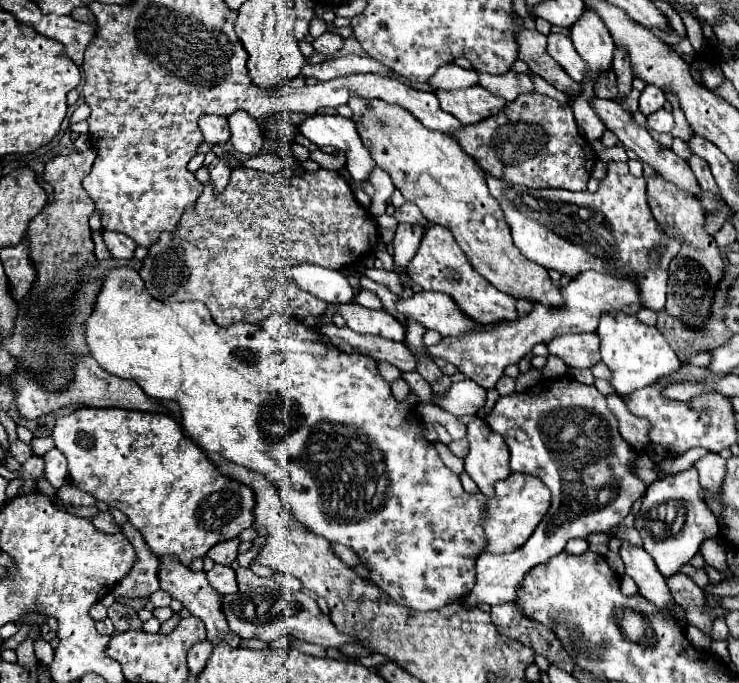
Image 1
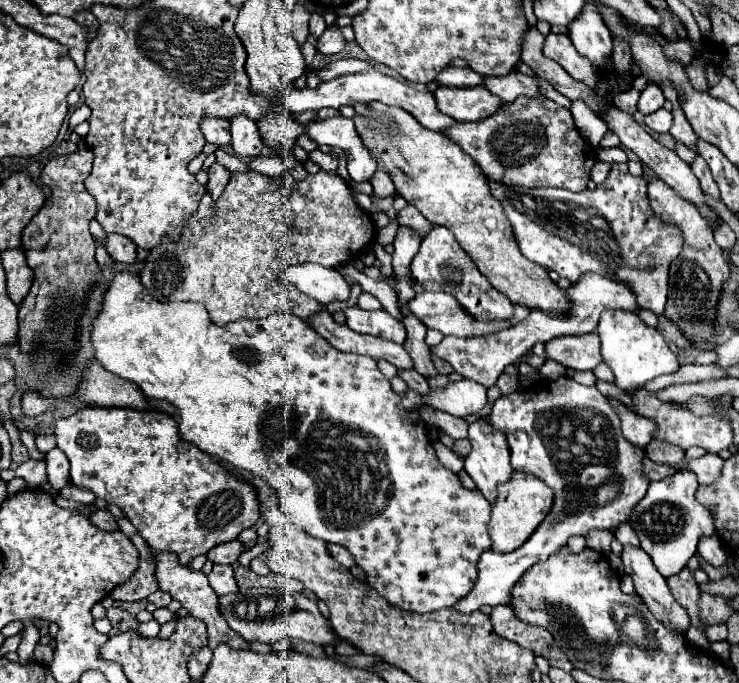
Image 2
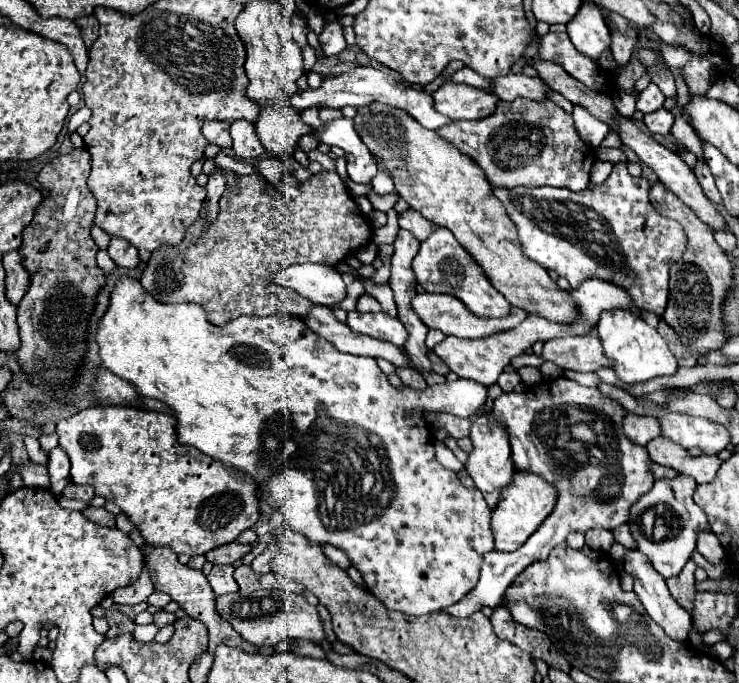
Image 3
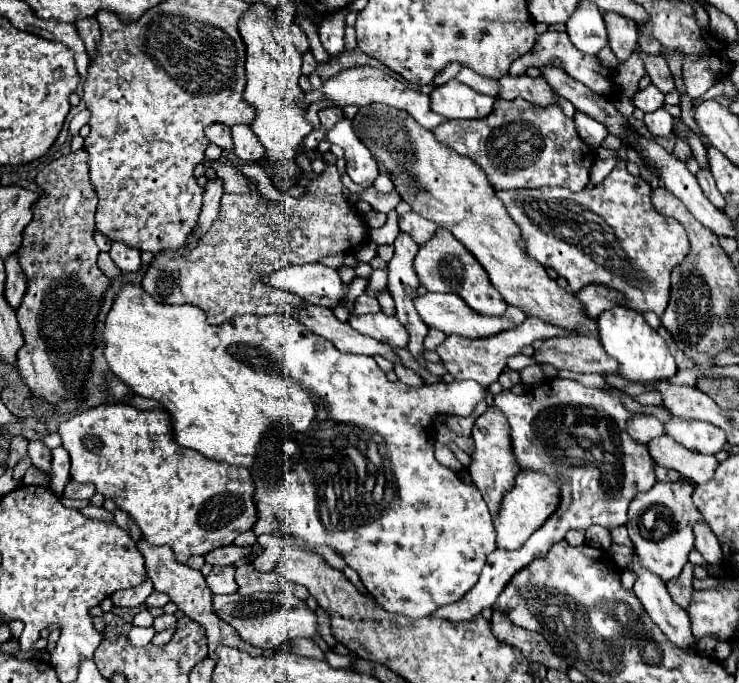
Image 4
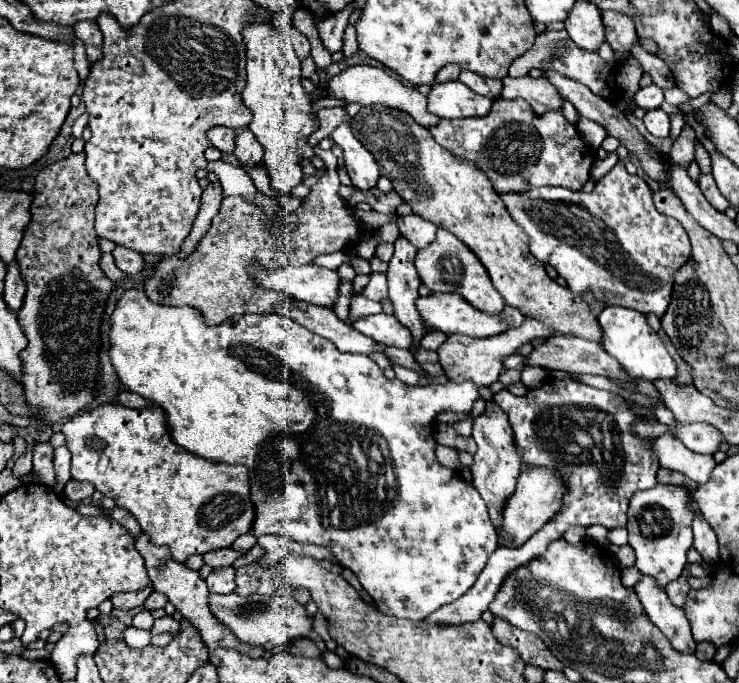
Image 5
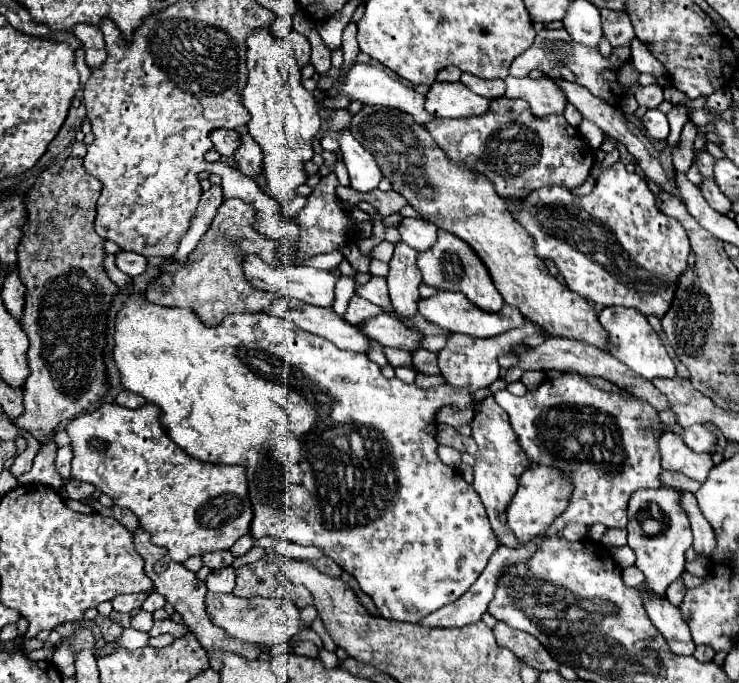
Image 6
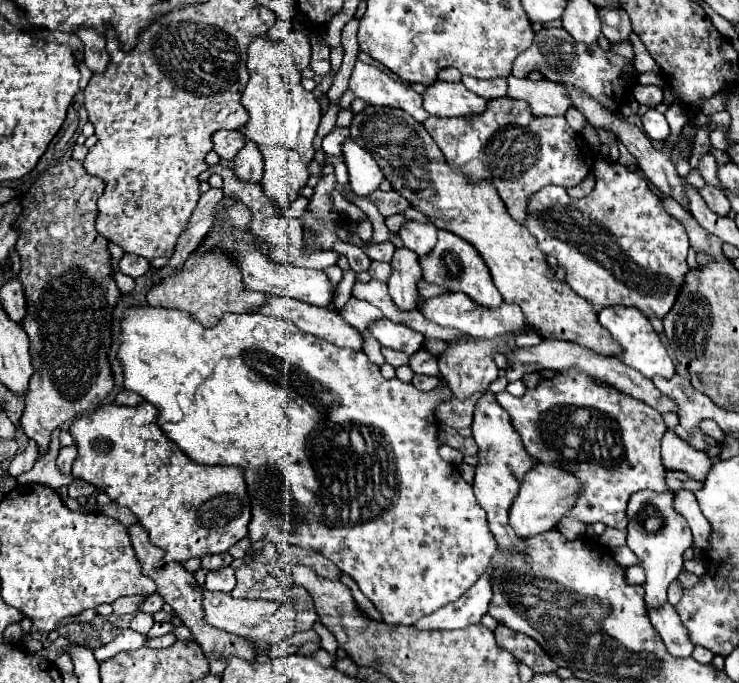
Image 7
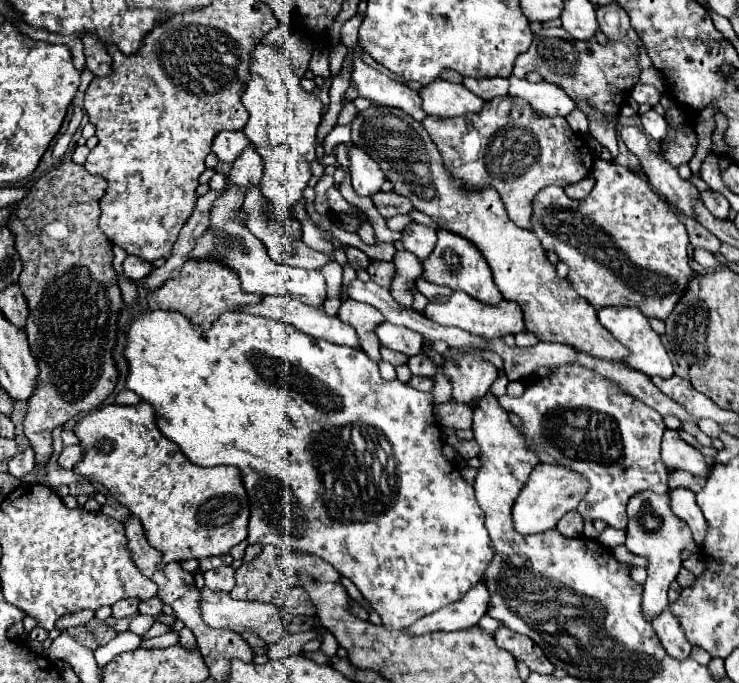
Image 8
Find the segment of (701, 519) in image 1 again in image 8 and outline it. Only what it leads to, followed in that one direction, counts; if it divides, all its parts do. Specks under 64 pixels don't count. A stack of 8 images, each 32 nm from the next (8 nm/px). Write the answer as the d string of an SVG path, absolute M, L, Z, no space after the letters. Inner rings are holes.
M640 492L634 494L628 502L628 528L626 528L626 548L638 556L648 558L650 566L648 566L648 580L644 584L644 592L642 592L642 614L644 620L652 622L652 618L656 618L658 614L662 614L662 610L668 606L668 586L670 582L676 578L678 570L682 568L682 560L680 560L680 552L682 550L698 550L692 532L688 530L688 526L684 524L684 520L680 520L668 506L668 494L656 494L656 492Z

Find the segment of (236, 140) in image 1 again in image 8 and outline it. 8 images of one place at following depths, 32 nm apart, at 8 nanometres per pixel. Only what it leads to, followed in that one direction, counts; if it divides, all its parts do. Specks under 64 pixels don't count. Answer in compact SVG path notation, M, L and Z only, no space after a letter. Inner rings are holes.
M248 146L242 156L232 164L232 170L228 174L228 188L222 190L222 194L216 198L216 204L212 204L212 214L210 214L210 226L208 230L196 240L196 246L190 250L188 258L190 260L216 260L224 266L228 266L232 272L240 276L242 288L248 294L280 294L280 296L290 296L296 298L308 306L322 306L326 300L326 282L320 270L304 270L304 268L294 268L290 264L278 264L266 254L266 246L262 240L258 240L248 228L244 228L236 212L242 208L244 194L248 188L254 188L260 184L262 178L262 162L260 154L256 154L254 146Z

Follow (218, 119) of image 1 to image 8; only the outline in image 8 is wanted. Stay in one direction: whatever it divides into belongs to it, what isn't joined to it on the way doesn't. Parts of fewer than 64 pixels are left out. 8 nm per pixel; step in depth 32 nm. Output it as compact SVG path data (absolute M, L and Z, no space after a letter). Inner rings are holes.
M220 132L214 138L212 152L218 156L220 162L234 162L248 144L250 142L242 132Z

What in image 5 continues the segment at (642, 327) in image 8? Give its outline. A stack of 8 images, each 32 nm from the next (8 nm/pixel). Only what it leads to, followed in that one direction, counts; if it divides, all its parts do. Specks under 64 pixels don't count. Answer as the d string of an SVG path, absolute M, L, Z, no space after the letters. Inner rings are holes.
M606 306L598 314L598 322L604 330L604 350L614 356L632 378L644 378L644 380L656 380L656 378L674 378L676 376L676 364L670 358L662 338L650 328L646 322L646 316L622 308L622 306Z

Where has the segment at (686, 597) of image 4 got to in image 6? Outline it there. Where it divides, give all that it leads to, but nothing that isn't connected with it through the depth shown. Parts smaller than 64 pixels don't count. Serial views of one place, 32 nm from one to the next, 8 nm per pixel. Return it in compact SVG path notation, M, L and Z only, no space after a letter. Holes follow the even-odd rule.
M678 578L676 582L672 582L672 584L668 586L668 590L666 590L666 598L668 598L668 602L674 604L674 606L680 604L680 600L684 598L684 594L686 594L686 586L684 586L684 582L682 582L680 578Z

